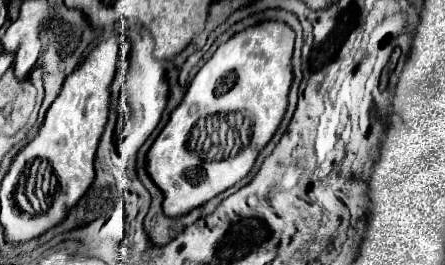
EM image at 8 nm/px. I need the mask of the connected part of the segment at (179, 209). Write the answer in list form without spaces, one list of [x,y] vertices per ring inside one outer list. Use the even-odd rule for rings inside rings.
[[[269,20],[251,28],[245,28],[243,32],[237,32],[233,38],[229,38],[225,44],[217,48],[217,52],[203,64],[203,68],[195,74],[193,82],[187,88],[183,102],[173,110],[169,124],[161,130],[157,140],[147,152],[147,172],[151,180],[159,186],[163,192],[163,212],[167,216],[181,216],[187,214],[191,208],[199,208],[207,204],[211,198],[219,196],[233,184],[237,184],[247,172],[251,170],[257,154],[267,146],[267,142],[273,138],[285,110],[287,110],[287,94],[291,86],[291,54],[293,54],[293,42],[295,32],[289,24]],[[219,114],[223,118],[223,142],[229,146],[223,146],[215,152],[193,150],[189,148],[191,132],[193,128],[209,118]]]

